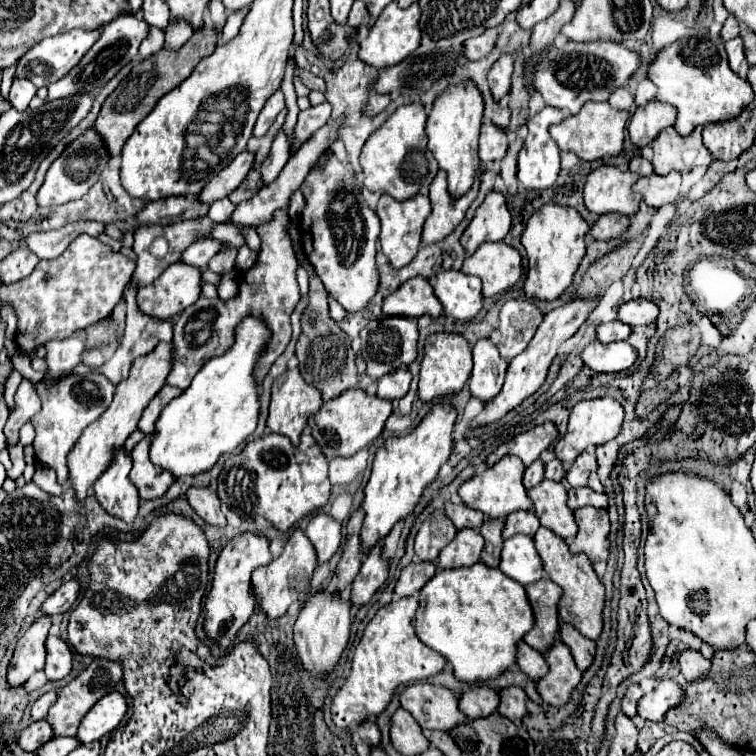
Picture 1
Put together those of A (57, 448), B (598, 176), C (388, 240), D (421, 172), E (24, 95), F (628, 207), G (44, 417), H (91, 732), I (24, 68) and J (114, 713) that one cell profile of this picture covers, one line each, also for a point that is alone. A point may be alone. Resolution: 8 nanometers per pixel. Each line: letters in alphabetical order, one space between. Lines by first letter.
A G
B F
C
D
E
H J
I

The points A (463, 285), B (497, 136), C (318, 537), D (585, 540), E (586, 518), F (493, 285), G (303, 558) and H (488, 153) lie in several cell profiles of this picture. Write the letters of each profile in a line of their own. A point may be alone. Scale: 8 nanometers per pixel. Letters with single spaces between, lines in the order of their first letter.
A
B H
C
D E
F
G

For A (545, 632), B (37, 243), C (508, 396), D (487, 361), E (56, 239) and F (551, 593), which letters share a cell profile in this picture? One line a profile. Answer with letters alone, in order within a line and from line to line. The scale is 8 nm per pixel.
A F
B E
C
D

